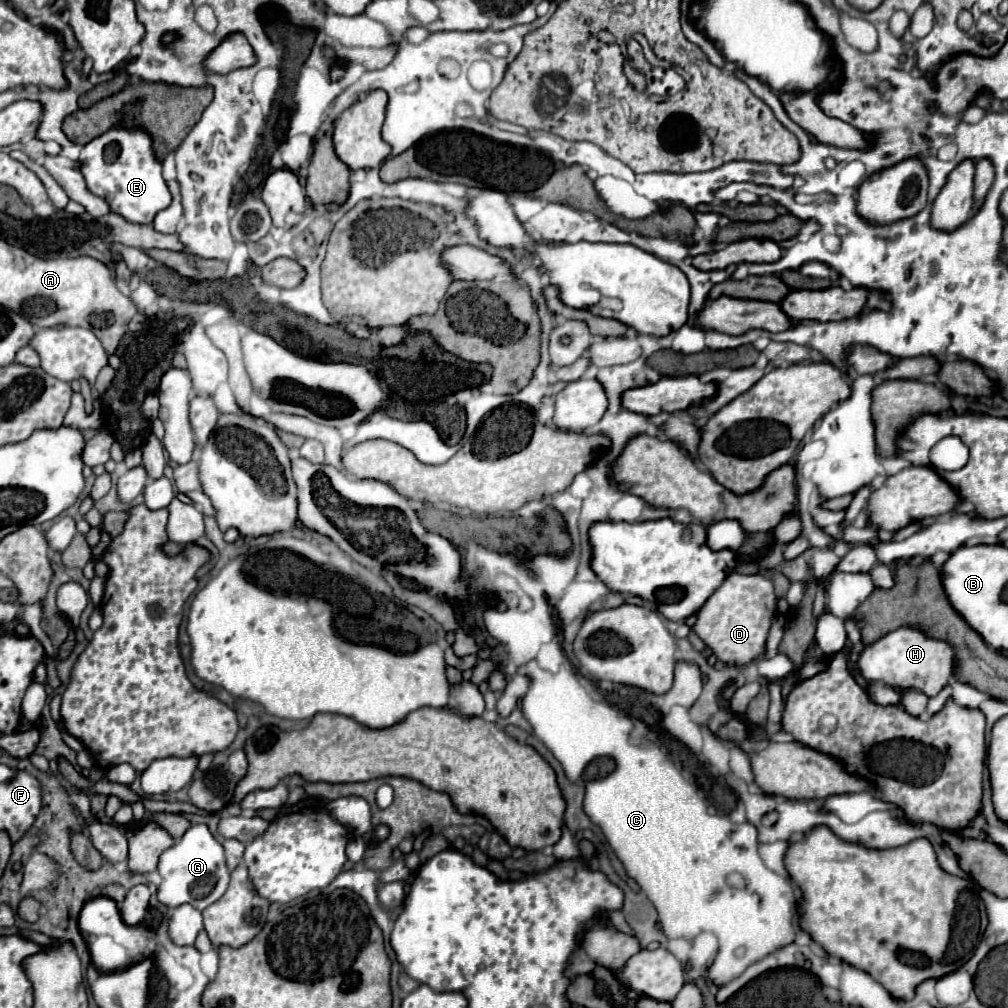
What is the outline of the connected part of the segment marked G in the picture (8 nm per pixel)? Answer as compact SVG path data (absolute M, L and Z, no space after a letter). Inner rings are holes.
M205 824L191 826L171 848L167 848L159 858L157 872L163 878L157 898L161 904L171 908L191 904L197 910L205 910L209 904L217 902L229 886L229 870L225 866L223 846Z

